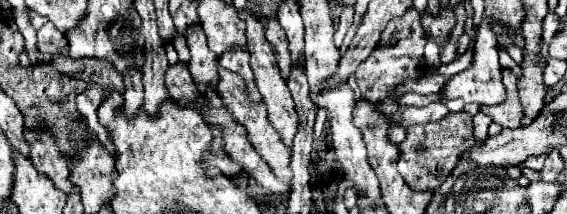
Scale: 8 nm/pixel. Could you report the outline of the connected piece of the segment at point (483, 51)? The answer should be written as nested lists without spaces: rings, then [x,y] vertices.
[[[482,17],[482,23],[478,27],[478,37],[474,45],[474,57],[468,69],[452,75],[440,89],[440,103],[446,103],[450,99],[462,97],[466,103],[484,103],[484,105],[496,105],[504,101],[504,85],[502,85],[502,69],[498,63],[498,41],[496,33],[492,29],[492,21]]]

